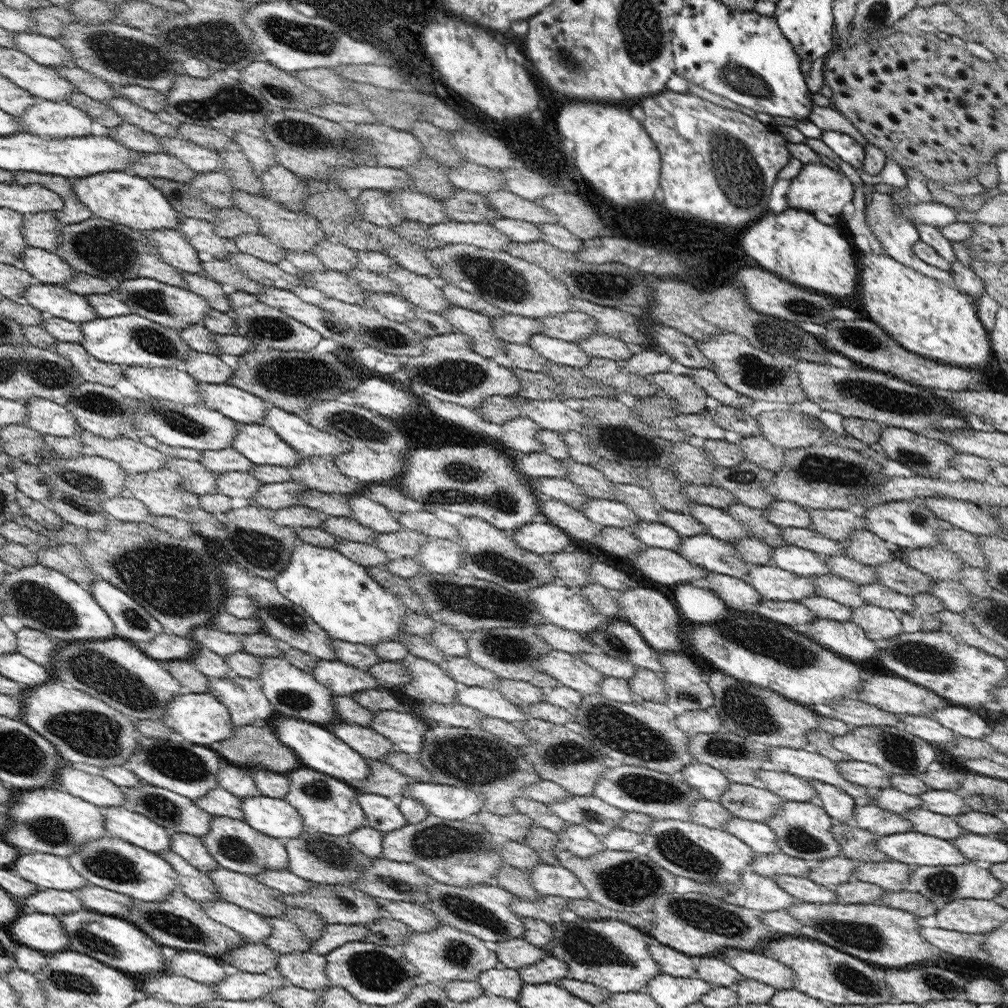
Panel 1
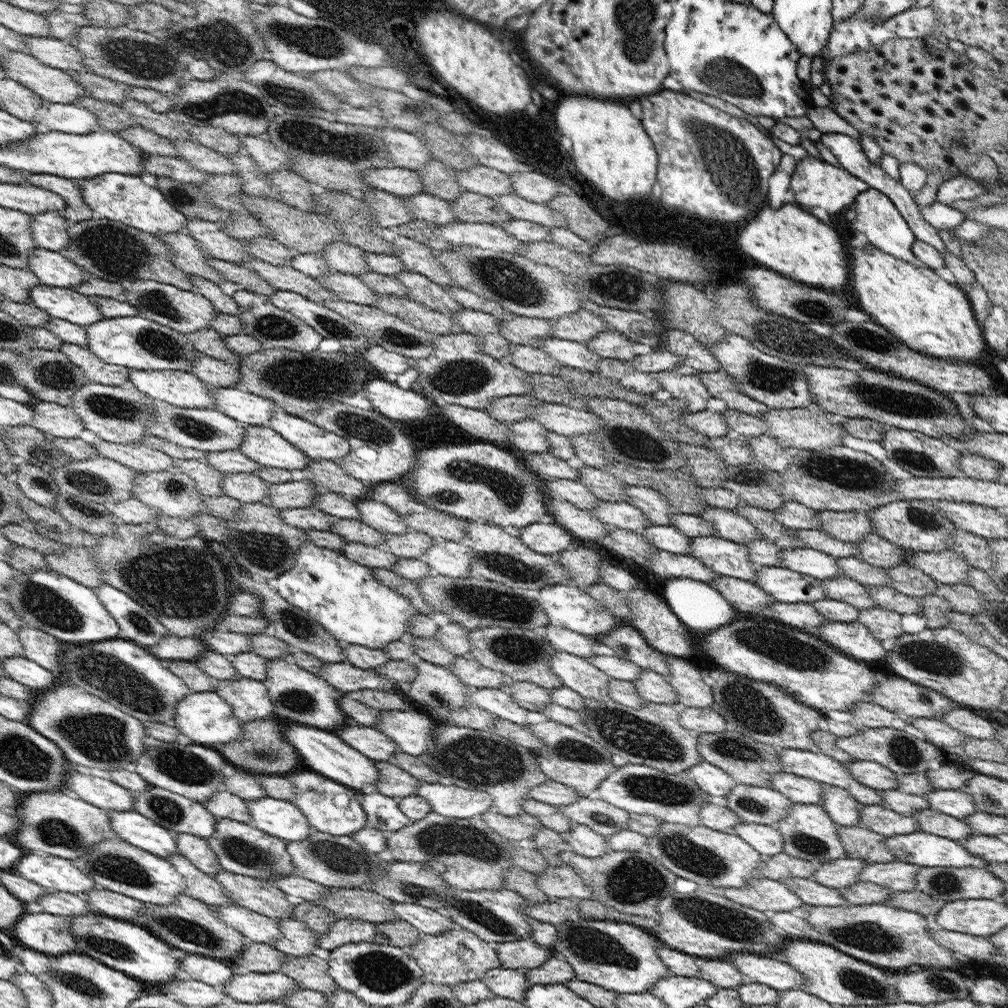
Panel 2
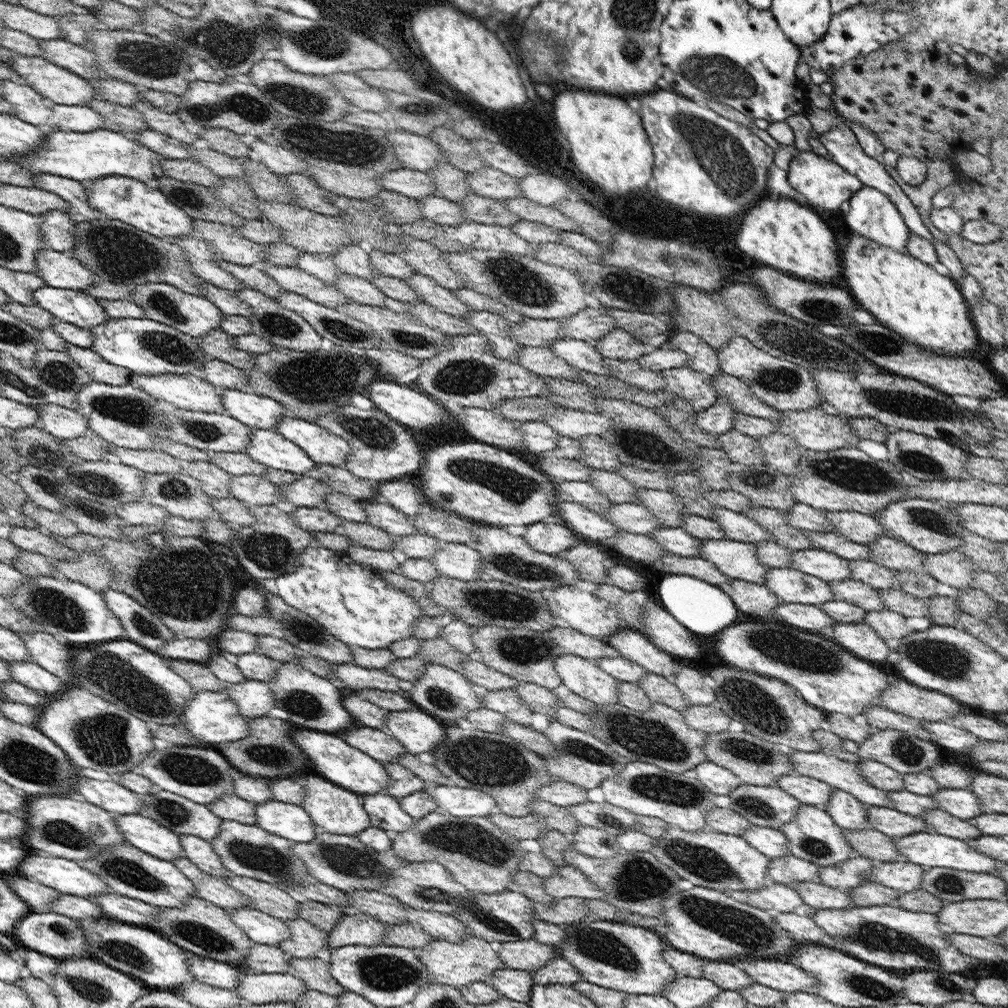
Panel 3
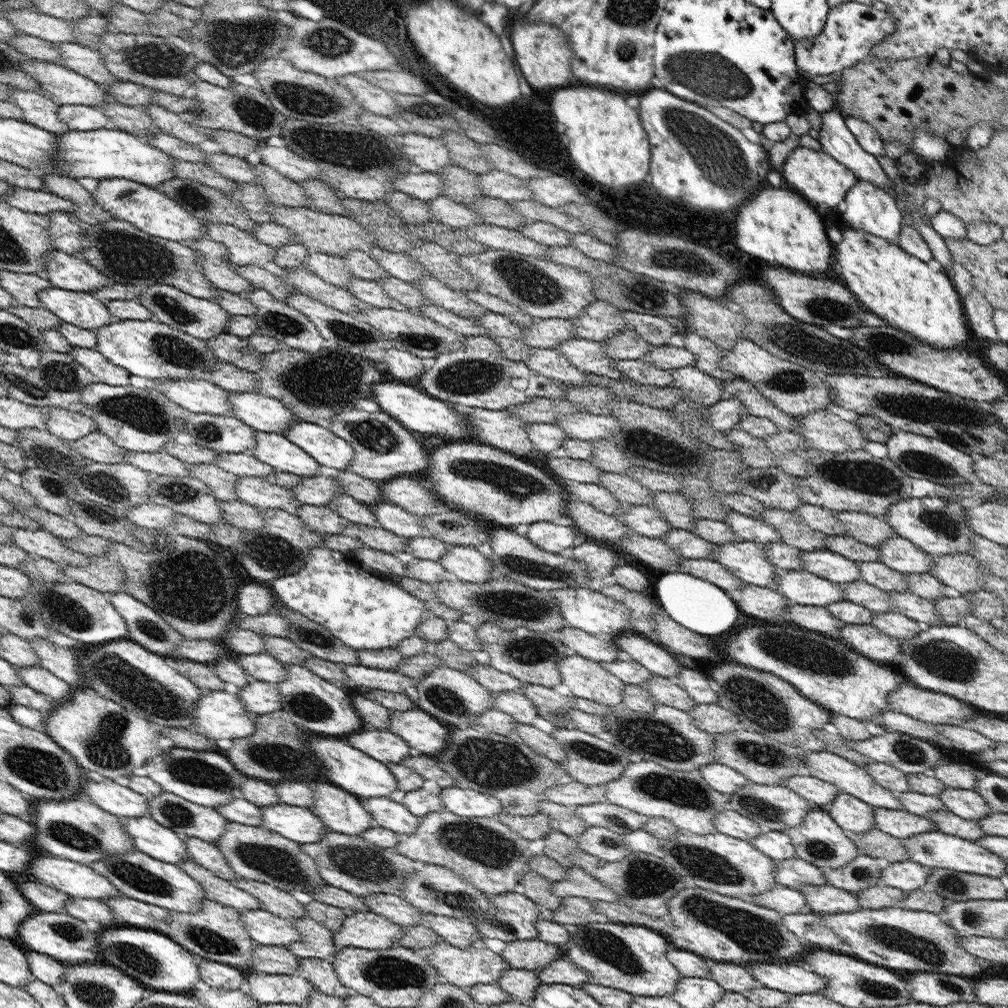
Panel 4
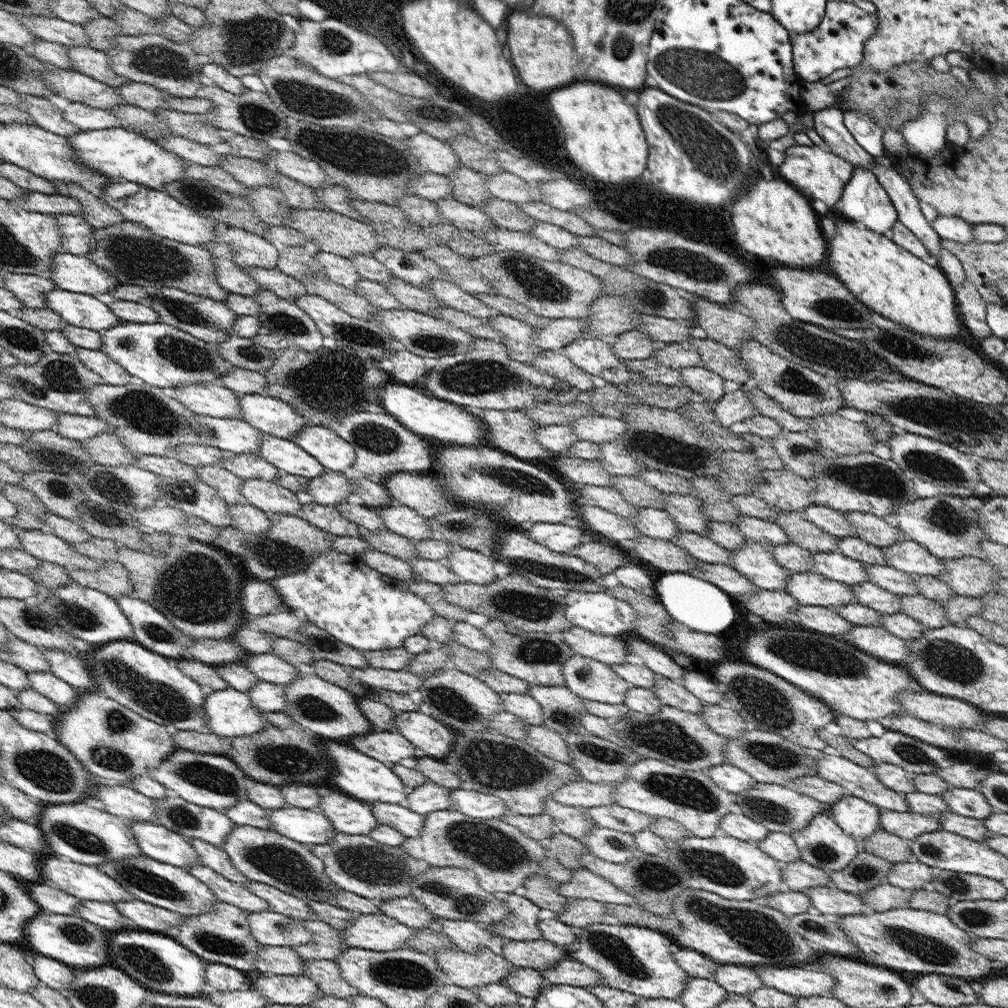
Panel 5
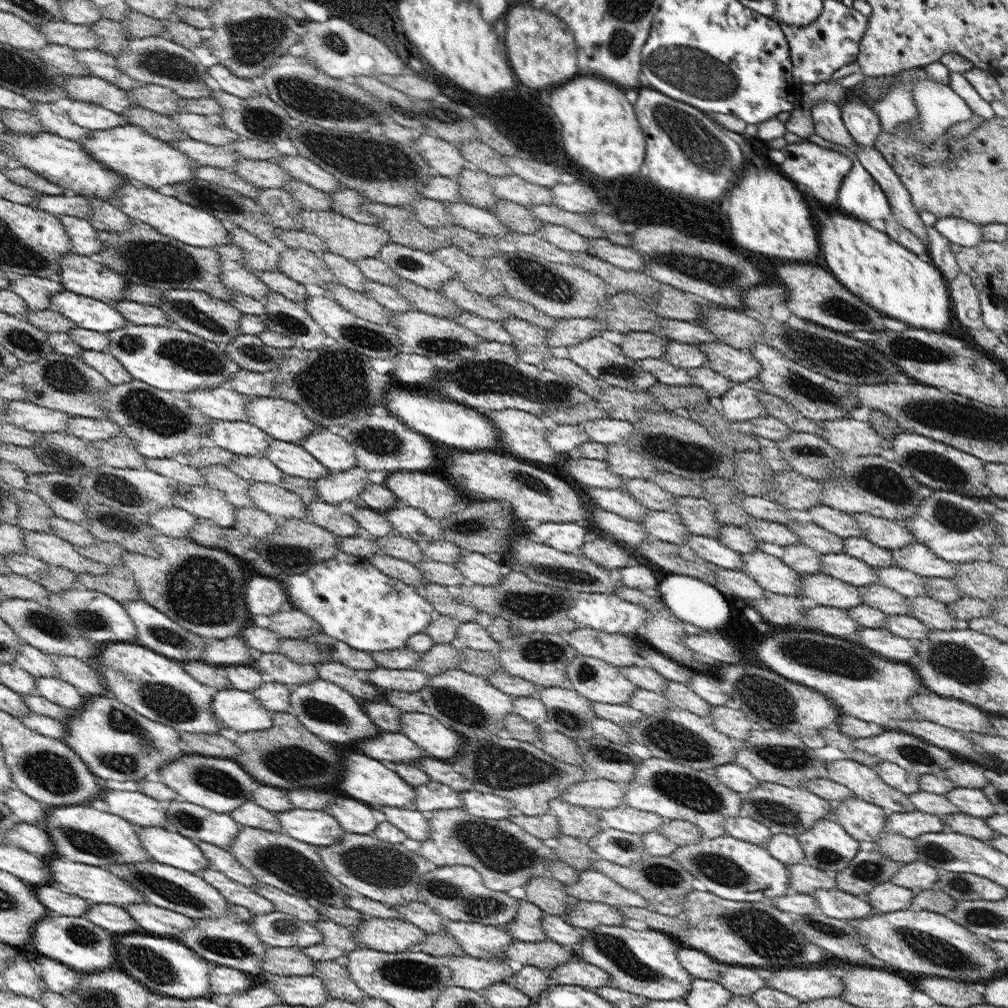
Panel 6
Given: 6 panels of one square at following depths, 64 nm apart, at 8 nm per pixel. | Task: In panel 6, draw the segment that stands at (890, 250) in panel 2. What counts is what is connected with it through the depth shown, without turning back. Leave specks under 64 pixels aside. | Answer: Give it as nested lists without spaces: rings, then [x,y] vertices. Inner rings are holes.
[[[817,134],[809,135],[806,140],[823,148],[837,151],[851,160],[851,168],[843,176],[835,200],[835,206],[839,206],[842,213],[867,224],[871,224],[873,220],[879,222],[890,213],[885,194],[872,176],[861,166],[853,151],[847,150],[843,146],[835,146],[833,142],[823,140]]]

